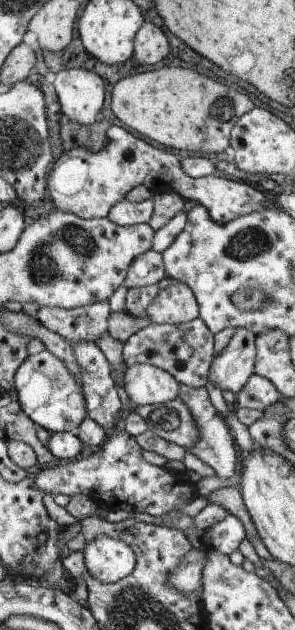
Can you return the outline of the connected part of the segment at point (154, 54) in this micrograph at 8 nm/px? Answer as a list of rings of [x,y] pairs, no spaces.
[[[146,22],[142,34],[138,34],[138,42],[134,46],[134,61],[146,66],[154,66],[162,62],[170,54],[170,44],[166,34],[152,22]]]

